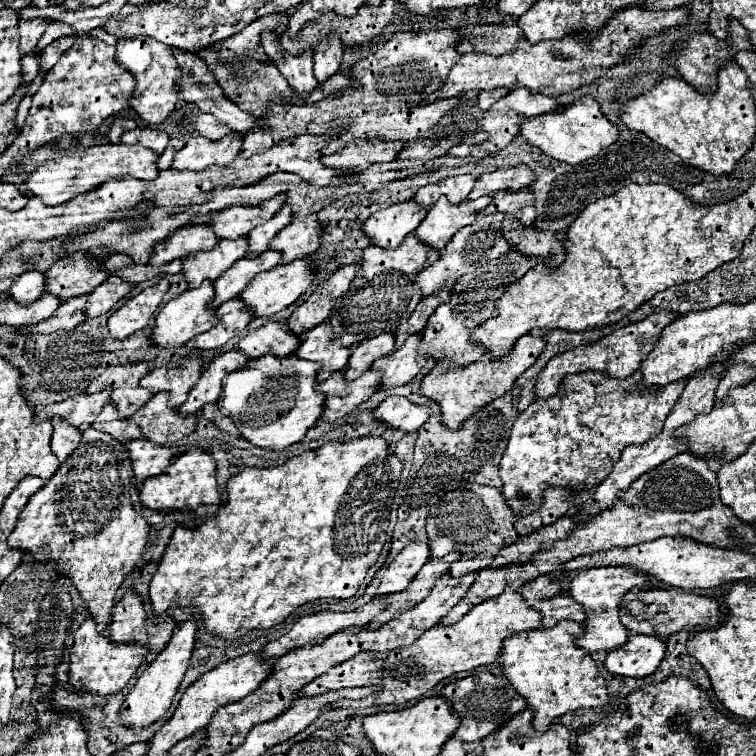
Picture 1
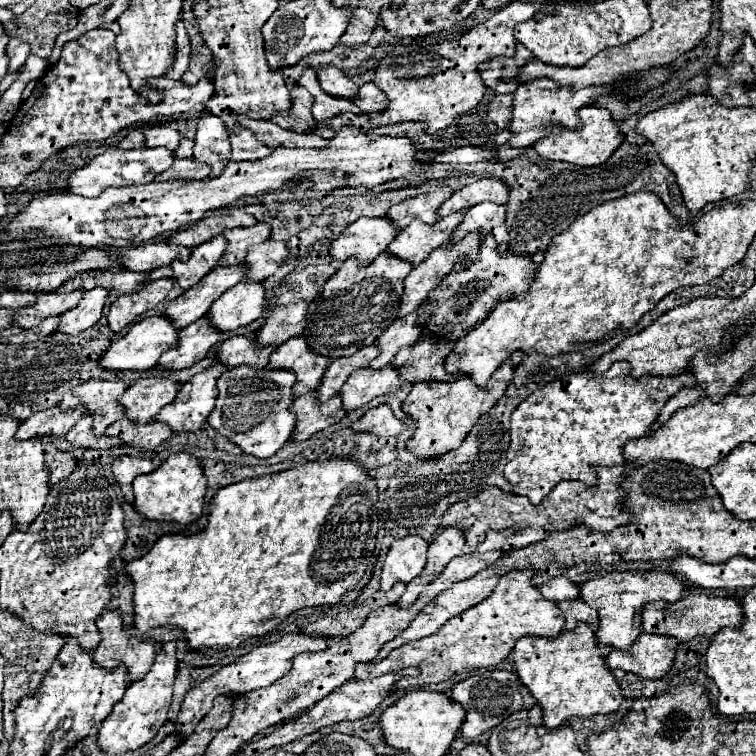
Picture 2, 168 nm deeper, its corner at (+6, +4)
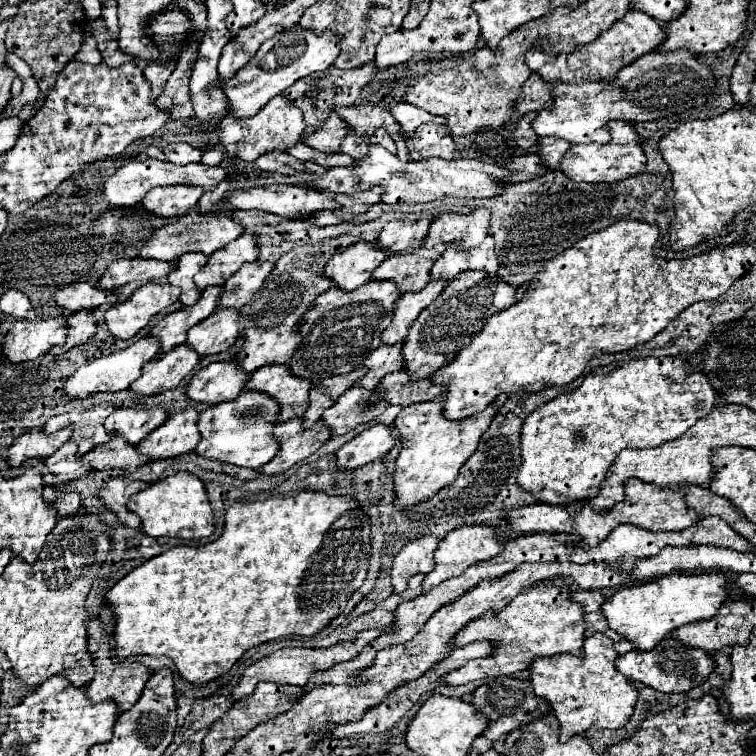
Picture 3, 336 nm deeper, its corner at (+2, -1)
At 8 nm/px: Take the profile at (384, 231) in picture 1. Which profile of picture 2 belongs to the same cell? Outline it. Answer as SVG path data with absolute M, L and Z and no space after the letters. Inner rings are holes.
M359 218L337 236L329 248L329 256L337 262L357 258L359 266L367 266L385 252L397 232L399 230L387 218Z

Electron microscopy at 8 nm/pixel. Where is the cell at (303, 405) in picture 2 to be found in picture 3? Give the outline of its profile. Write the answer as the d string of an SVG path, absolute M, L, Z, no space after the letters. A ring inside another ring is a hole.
M299 417L291 421L283 421L283 425L275 425L275 437L281 441L281 449L267 465L263 465L263 473L275 475L283 473L295 463L303 461L311 453L315 453L323 443L329 441L331 429L323 427L319 431L319 423L311 429L303 429L303 421Z

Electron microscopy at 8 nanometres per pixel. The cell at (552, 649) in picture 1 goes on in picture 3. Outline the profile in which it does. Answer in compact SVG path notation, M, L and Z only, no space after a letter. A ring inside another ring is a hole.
M595 633L585 639L583 657L563 653L555 657L537 657L531 663L531 683L535 695L549 701L553 713L559 719L559 741L567 741L577 733L585 733L589 727L597 729L621 729L637 701L637 689L633 683L621 675L613 661L617 653L613 641L603 633Z

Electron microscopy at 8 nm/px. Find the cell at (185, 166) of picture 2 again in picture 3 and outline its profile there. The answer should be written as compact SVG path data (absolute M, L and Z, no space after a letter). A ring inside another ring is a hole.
M171 185L171 187L155 187L143 197L143 207L159 217L183 215L193 209L201 199L203 189L191 185Z

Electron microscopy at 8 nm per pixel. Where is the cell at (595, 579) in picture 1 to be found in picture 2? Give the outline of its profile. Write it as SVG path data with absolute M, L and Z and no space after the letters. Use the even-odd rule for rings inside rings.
M665 570L651 572L609 572L581 584L581 600L599 612L597 640L611 648L627 650L641 634L641 612L647 602L665 600L669 604L681 600L689 586L679 576Z

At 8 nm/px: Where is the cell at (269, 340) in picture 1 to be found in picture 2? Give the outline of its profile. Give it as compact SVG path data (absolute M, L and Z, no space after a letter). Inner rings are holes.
M233 336L229 340L225 340L215 358L217 362L221 362L227 370L233 370L237 366L251 366L251 368L265 368L267 366L267 356L273 352L275 348L257 348L255 340L247 338L247 336Z

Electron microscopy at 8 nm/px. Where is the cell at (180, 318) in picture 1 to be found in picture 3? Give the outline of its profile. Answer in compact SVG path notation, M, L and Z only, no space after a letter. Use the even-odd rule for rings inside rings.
M145 335L141 337L139 341L135 341L131 347L127 349L121 349L121 351L115 351L111 355L105 355L105 357L99 357L83 367L79 367L71 377L67 377L65 385L63 385L63 391L69 395L69 397L87 397L91 393L97 393L97 391L121 391L121 389L127 389L135 379L139 379L139 373L143 369L143 365L147 361L151 361L155 355L159 353L159 337L155 335Z

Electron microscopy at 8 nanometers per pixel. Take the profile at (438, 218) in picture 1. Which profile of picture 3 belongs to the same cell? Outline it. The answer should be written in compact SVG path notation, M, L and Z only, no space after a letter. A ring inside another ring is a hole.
M435 245L431 249L427 247L415 247L409 249L407 253L395 253L395 257L387 257L373 273L373 279L395 279L397 287L401 289L401 293L407 291L421 291L427 281L431 281L431 265L437 261L437 257L447 249L447 245Z

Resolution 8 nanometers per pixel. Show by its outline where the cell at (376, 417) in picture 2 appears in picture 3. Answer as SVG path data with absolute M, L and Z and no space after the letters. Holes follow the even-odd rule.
M373 423L365 431L361 431L357 437L347 441L335 455L337 465L345 469L355 469L359 465L365 465L385 453L391 451L395 445L395 437L387 425Z

